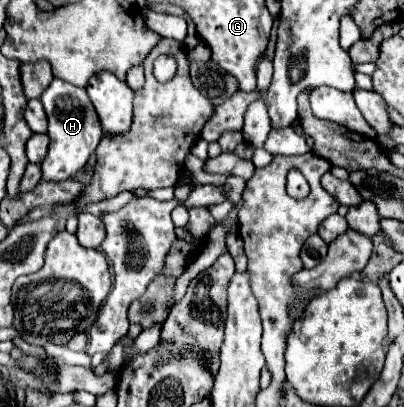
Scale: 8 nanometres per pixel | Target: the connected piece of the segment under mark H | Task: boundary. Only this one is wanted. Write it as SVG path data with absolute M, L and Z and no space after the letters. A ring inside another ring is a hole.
M53 80L49 88L43 92L41 102L47 112L49 120L49 152L47 158L41 164L41 182L63 182L73 178L89 160L89 156L99 146L103 132L97 118L97 112L85 92L85 88L77 88L73 84L67 84L63 80Z

